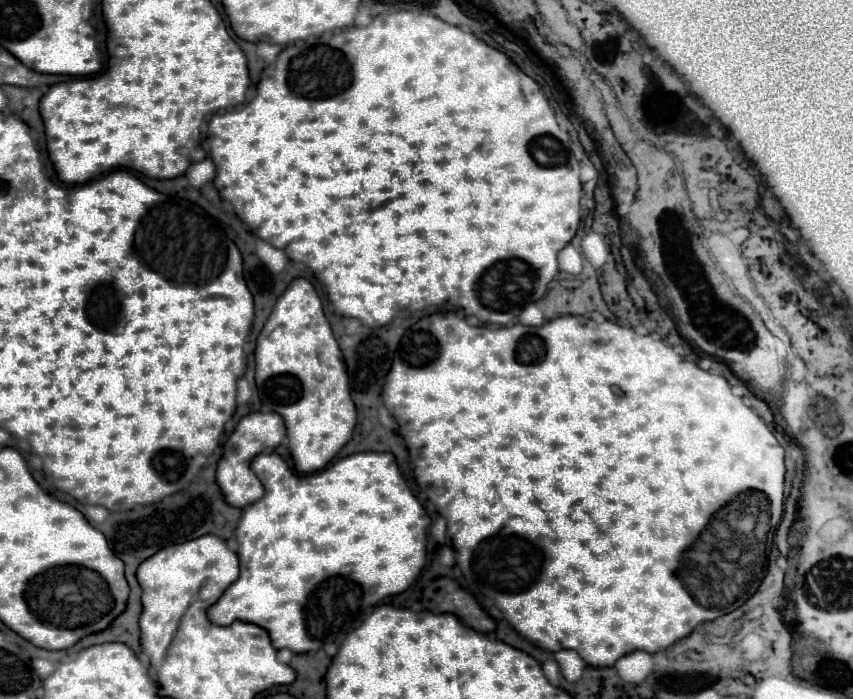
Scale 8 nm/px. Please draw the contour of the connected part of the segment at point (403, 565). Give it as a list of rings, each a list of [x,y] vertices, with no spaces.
[[[260,453],[254,461],[252,461],[252,471],[256,473],[256,477],[262,481],[266,493],[262,499],[258,499],[256,503],[248,505],[244,509],[242,519],[238,521],[236,527],[236,539],[238,539],[238,557],[240,557],[240,577],[238,581],[234,581],[226,593],[220,597],[220,601],[210,607],[208,617],[212,623],[216,625],[230,625],[234,621],[246,621],[246,623],[256,623],[260,627],[264,627],[276,649],[290,649],[294,653],[306,653],[306,651],[318,651],[322,649],[324,643],[342,643],[344,637],[362,625],[362,621],[368,615],[368,601],[370,601],[370,613],[372,609],[390,595],[398,595],[402,591],[406,591],[410,587],[410,583],[415,581],[420,575],[426,564],[426,529],[430,525],[430,517],[424,511],[424,507],[418,503],[418,499],[412,495],[410,487],[406,485],[398,463],[394,459],[392,453],[354,453],[348,455],[344,459],[338,459],[336,463],[328,465],[326,469],[318,471],[318,473],[310,473],[310,475],[302,475],[302,473],[294,473],[286,461],[276,455],[276,453]]]

